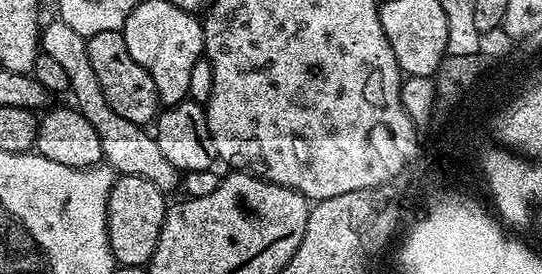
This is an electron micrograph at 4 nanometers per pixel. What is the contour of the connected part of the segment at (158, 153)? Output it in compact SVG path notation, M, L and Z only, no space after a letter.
M60 18L53 20L42 27L40 49L42 52L50 54L51 58L56 58L58 63L61 63L63 70L67 71L69 92L75 100L73 101L74 107L87 118L87 122L99 134L104 163L118 175L147 178L148 181L154 182L155 186L158 186L163 193L169 194L172 193L171 190L179 188L181 174L164 157L156 137L142 125L120 117L115 110L111 109L111 106L107 106L107 100L99 85L99 78L96 77L91 60L87 55L86 37L76 33Z

